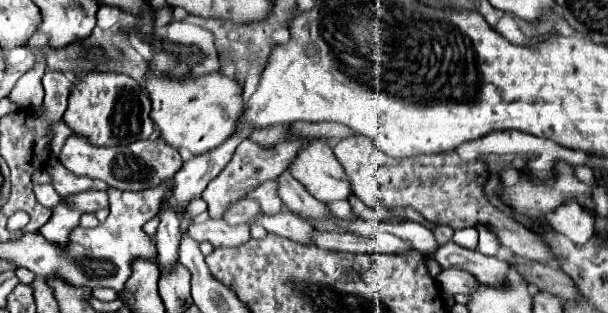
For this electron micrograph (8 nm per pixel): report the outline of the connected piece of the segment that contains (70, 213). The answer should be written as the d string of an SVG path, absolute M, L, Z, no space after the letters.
M84 190L66 196L60 204L54 206L52 218L42 226L40 232L44 232L44 238L64 246L64 242L68 242L70 230L78 226L80 216L86 212L96 212L98 208L108 208L108 196L102 190Z

